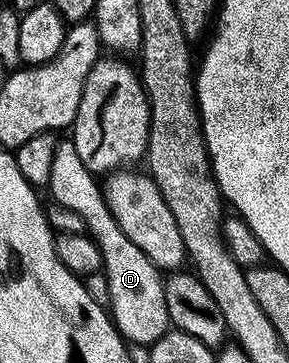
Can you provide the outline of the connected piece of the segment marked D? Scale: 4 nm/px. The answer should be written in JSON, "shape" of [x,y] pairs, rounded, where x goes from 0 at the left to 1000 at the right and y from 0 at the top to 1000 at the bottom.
{"shape":[[[204,386],[194,430],[180,438],[180,482],[166,529],[176,532],[183,562],[235,570],[235,581],[263,581],[277,603],[291,603],[298,639],[346,680],[353,705],[353,752],[374,780],[374,860],[408,904],[412,917],[464,956],[529,956],[567,920],[592,915],[595,898],[581,868],[581,835],[567,826],[574,777],[564,755],[443,658],[443,647],[401,614],[388,581],[367,556],[367,537],[343,490],[304,460],[266,421],[253,386]]]}

